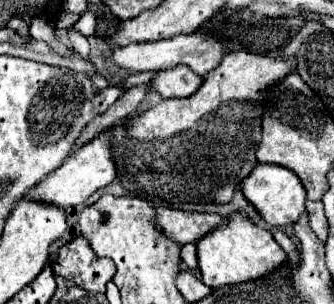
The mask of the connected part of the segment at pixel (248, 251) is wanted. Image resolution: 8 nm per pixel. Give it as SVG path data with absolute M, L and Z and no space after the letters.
M243 214L229 216L229 220L221 228L199 240L197 258L199 258L201 280L211 288L265 278L267 274L275 272L279 266L287 262L287 254L279 248L275 238L267 230L261 230L255 224L251 224L251 220Z

